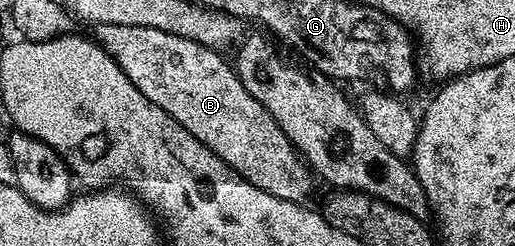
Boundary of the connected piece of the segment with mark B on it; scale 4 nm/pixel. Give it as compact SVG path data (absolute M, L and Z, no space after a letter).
M97 25L93 29L93 37L118 63L121 71L129 75L129 83L133 83L133 87L137 87L137 91L141 91L141 95L145 95L149 103L157 103L161 111L177 119L177 123L181 123L181 127L185 127L185 131L189 131L193 139L213 150L224 163L233 167L233 171L237 171L237 175L253 183L253 187L261 187L261 191L277 195L277 199L289 199L300 203L308 200L313 174L307 162L291 144L285 131L281 131L273 115L269 115L269 111L265 111L265 107L261 107L261 103L257 103L257 99L253 99L253 95L245 91L234 64L228 58L226 61L223 58L226 56L220 50L210 49L193 39L185 39L181 35L173 35L157 27Z

